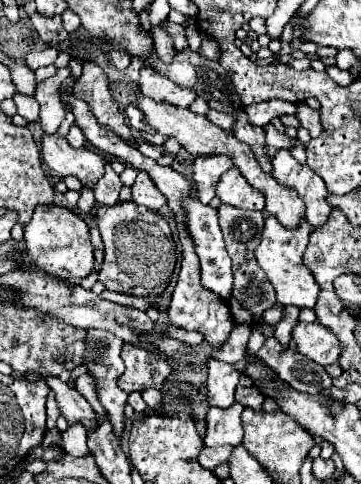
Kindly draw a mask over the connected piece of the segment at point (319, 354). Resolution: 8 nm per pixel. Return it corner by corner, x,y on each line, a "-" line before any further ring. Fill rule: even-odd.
299,321
293,329
293,341
299,353
319,365
335,363
341,353
341,341
321,323

